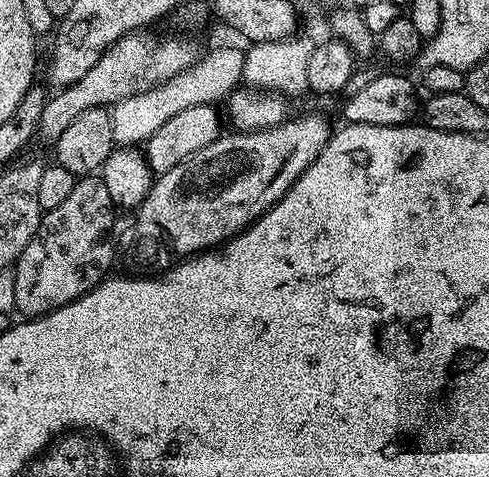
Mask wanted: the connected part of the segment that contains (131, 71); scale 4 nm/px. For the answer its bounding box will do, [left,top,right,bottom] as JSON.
[37,32,200,144]

